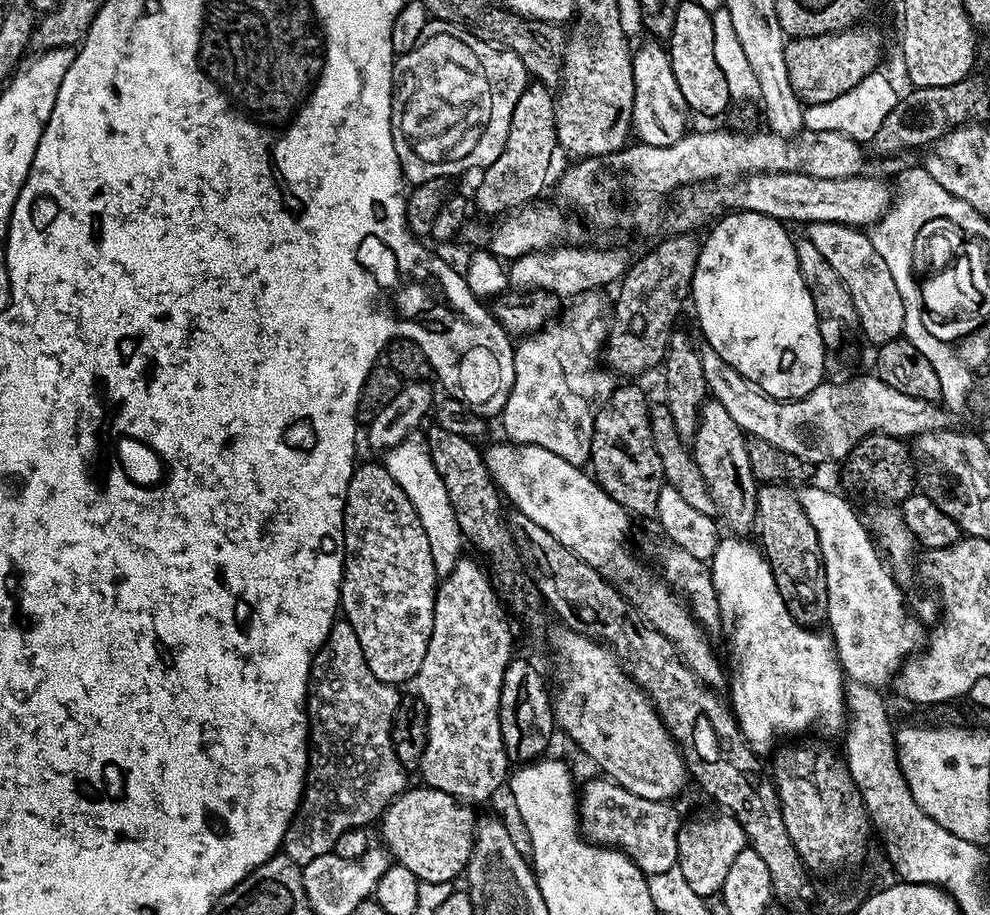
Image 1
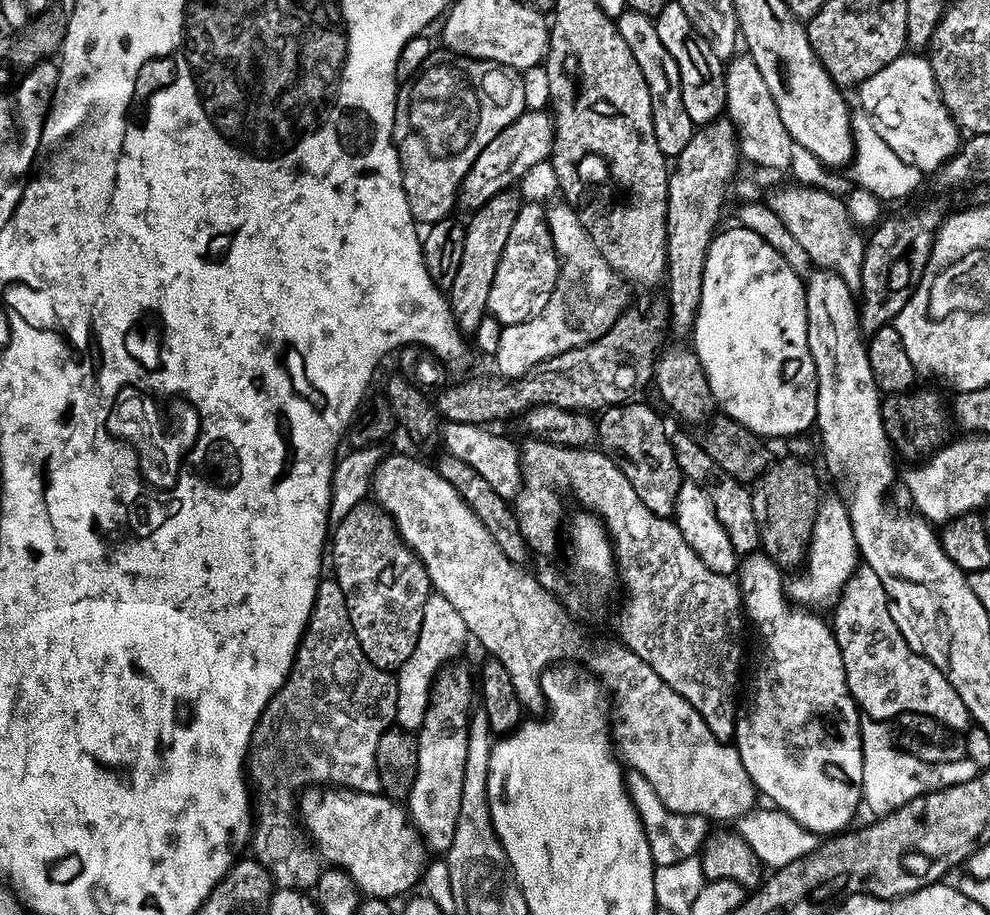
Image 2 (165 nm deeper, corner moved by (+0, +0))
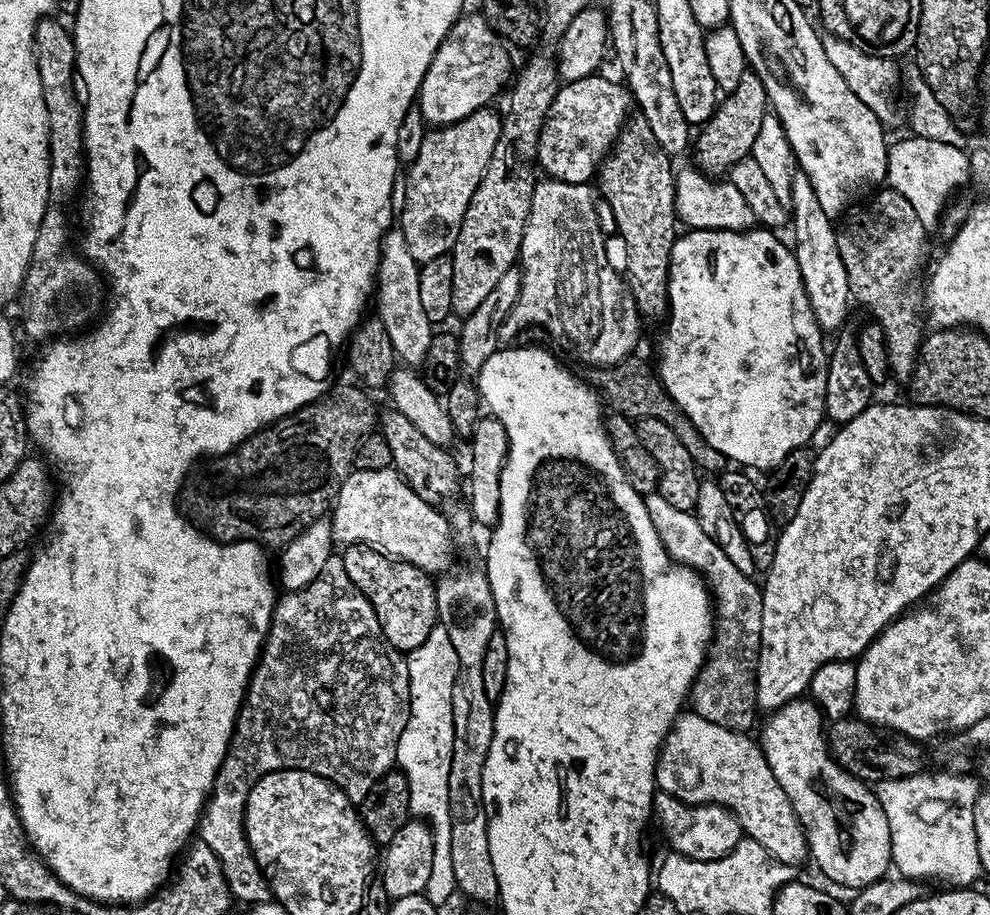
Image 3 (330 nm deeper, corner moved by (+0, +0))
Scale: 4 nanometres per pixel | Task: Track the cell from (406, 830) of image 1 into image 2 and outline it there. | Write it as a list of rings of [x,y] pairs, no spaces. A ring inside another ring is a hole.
[[[308,786],[299,793],[298,816],[303,831],[310,837],[317,853],[331,867],[343,870],[365,897],[393,898],[403,892],[411,893],[411,888],[421,883],[426,867],[424,838],[416,831],[407,811],[397,801],[374,792],[353,792],[350,788],[331,786],[321,790],[316,786]]]

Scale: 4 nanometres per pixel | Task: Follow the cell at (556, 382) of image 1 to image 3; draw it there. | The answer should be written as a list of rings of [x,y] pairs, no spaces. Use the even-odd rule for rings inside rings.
[[[551,178],[537,179],[520,247],[520,293],[508,317],[498,327],[498,332],[504,338],[516,336],[523,328],[537,324],[545,328],[566,351],[585,360],[585,365],[611,366],[629,359],[635,353],[632,351],[640,340],[642,316],[626,295],[626,284],[621,273],[619,276],[608,265],[608,252],[604,249],[604,236],[600,233],[600,216],[596,213],[598,196],[590,189],[588,184],[571,184]]]

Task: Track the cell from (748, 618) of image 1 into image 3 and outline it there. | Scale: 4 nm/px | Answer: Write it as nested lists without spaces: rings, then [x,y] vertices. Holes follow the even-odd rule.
[[[797,698],[775,709],[769,716],[772,717],[765,722],[758,735],[758,743],[770,770],[774,770],[774,778],[778,778],[778,786],[786,790],[786,798],[790,798],[790,806],[794,806],[796,817],[804,827],[811,863],[820,867],[826,879],[851,890],[859,890],[876,880],[885,879],[892,864],[892,847],[890,826],[879,795],[873,789],[871,792],[865,781],[854,778],[854,774],[836,763],[828,746],[826,720],[819,707],[811,699]]]

